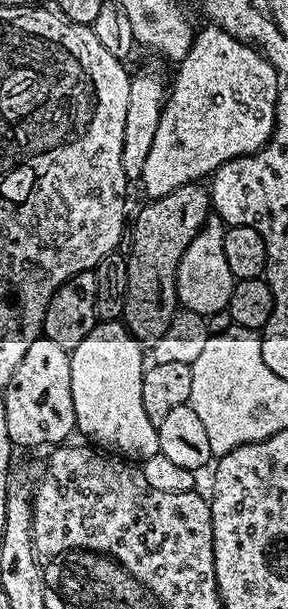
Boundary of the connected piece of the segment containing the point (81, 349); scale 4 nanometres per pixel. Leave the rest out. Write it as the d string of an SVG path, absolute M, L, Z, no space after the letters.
M100 321L90 334L70 351L71 394L74 399L77 429L88 443L102 451L117 455L131 462L144 462L159 452L159 434L143 408L142 374L143 346L120 321Z

